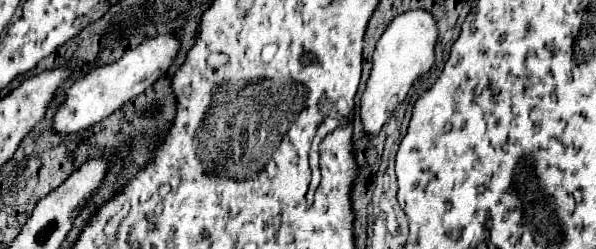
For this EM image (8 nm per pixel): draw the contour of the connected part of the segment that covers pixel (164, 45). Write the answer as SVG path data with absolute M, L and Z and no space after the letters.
M173 34L155 36L155 38L149 38L143 44L139 44L135 50L129 50L121 60L101 66L101 68L89 72L87 76L75 80L67 92L65 104L59 106L59 110L53 118L55 132L71 134L71 132L85 130L85 128L105 120L109 114L113 114L117 108L121 108L125 102L129 102L131 98L135 98L141 92L145 92L149 86L153 86L155 80L159 80L169 70L169 66L177 58L179 48L181 48L181 40L177 34L175 36Z

